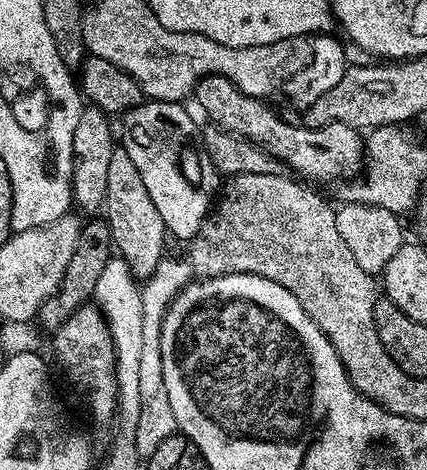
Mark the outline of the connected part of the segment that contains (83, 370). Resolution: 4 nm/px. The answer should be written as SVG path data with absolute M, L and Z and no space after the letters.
M93 304L78 308L53 334L55 352L74 386L87 398L94 420L99 424L114 421L118 411L119 384L116 382L115 344L112 342L111 331L102 312Z

